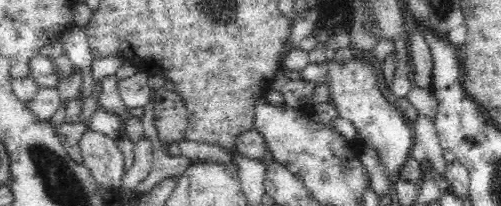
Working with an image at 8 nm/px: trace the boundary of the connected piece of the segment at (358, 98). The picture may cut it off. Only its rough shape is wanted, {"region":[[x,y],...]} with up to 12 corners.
{"region":[[353,55],[309,63],[303,81],[325,87],[357,138],[397,182],[414,134],[383,96],[377,70]]}

